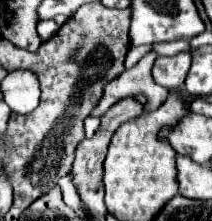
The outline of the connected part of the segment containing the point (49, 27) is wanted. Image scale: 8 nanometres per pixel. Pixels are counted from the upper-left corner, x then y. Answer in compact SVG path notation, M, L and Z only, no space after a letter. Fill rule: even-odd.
M40 21L38 23L38 37L42 39L42 43L46 43L48 39L52 39L54 37L54 33L58 33L58 25L56 25L56 21Z

